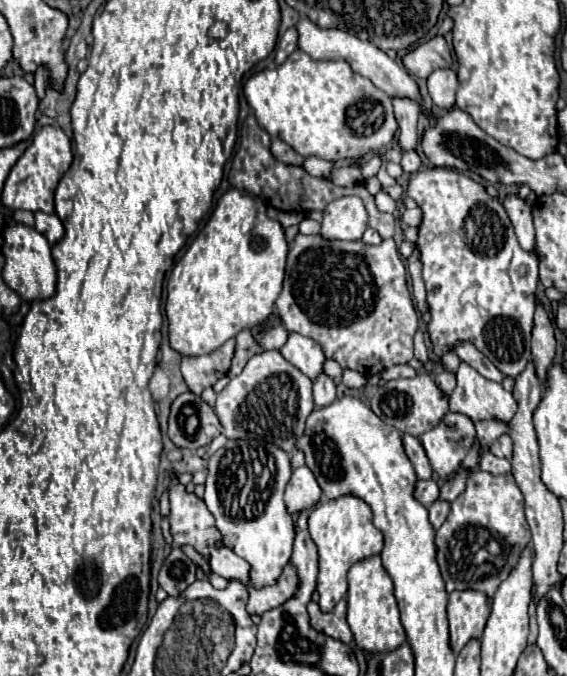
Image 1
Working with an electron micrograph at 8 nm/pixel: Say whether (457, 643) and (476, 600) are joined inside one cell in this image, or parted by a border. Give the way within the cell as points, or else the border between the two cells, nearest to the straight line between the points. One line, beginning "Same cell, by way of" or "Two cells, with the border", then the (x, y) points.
Same cell, by way of (463, 637)

